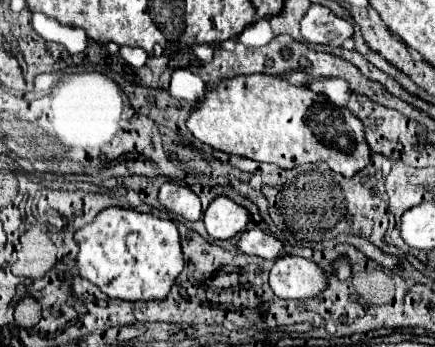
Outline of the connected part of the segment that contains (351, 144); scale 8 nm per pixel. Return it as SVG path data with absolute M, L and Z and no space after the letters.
M239 75L231 79L223 79L215 89L207 89L205 97L189 111L185 121L187 129L201 143L211 145L229 155L241 155L263 163L275 163L283 169L291 169L303 163L325 161L335 173L345 177L353 177L369 163L369 147L363 137L361 121L347 109L335 107L325 95L311 91L309 87L289 85L289 81L275 75Z

